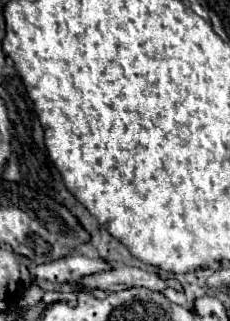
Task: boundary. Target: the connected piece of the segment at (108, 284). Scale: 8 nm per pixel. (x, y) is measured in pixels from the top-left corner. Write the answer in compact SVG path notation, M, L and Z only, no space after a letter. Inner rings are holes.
M119 265L109 271L87 275L77 281L77 287L89 289L89 291L103 289L107 293L123 291L129 287L147 287L151 291L163 291L165 287L173 287L173 289L181 291L181 283L175 279L159 279L155 273L147 273L137 267L127 267L127 265Z

